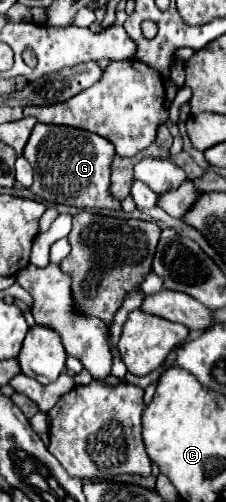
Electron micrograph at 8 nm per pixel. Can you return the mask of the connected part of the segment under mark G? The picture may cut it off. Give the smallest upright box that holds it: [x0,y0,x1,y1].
[22,122,120,210]

